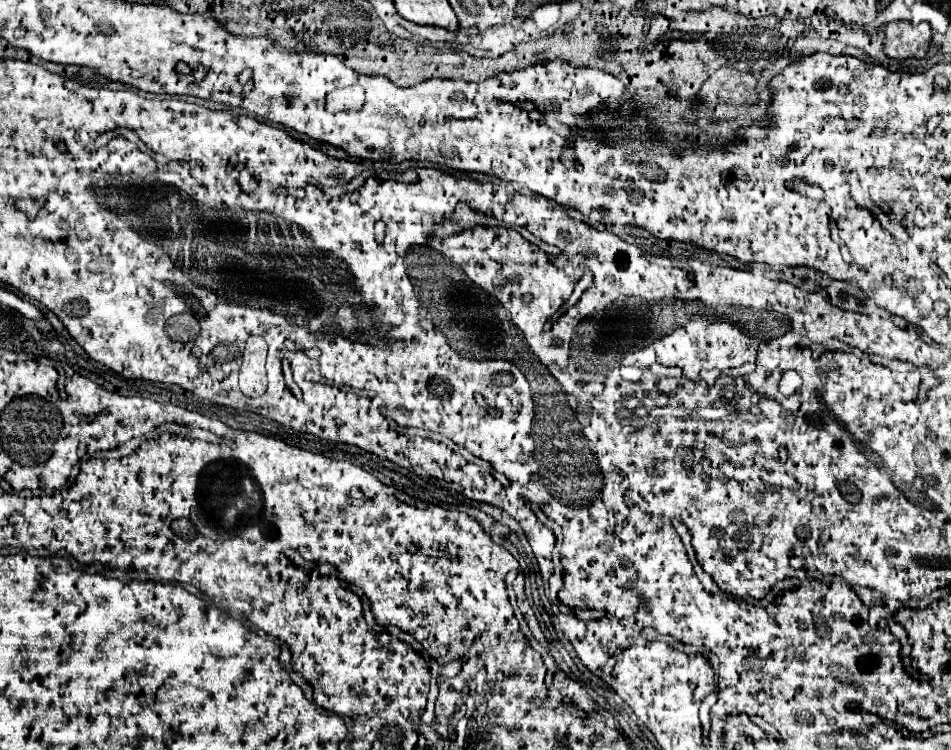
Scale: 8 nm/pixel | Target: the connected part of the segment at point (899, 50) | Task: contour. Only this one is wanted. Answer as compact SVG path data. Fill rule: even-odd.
M890 22L884 26L884 54L894 58L894 60L904 60L904 58L924 58L932 40L932 28L928 22L922 22L918 26L914 26L912 22Z

